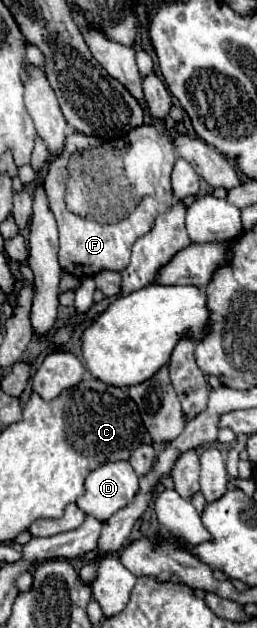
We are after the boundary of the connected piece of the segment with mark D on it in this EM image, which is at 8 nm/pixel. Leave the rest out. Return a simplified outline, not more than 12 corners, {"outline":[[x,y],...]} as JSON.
{"outline":[[129,461],[91,471],[77,505],[107,521],[135,497]]}

